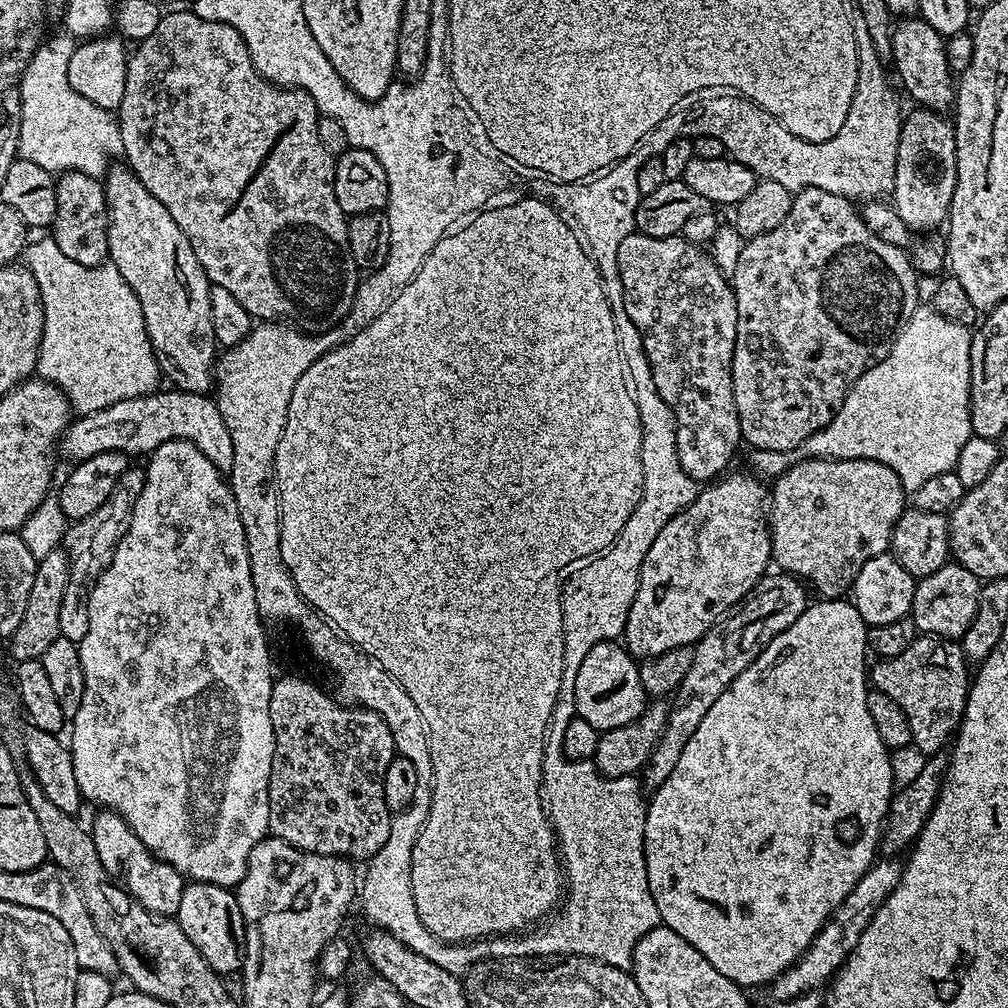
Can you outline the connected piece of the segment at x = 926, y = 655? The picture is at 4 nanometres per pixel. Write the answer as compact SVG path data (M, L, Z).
M920 634L902 654L885 656L875 663L870 668L871 687L898 702L910 722L912 743L927 757L945 751L959 729L968 701L970 661L964 656L963 643Z

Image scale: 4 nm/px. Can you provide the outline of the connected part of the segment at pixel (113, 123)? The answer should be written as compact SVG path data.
M61 33L41 43L19 77L17 153L21 159L35 162L53 174L76 171L98 178L107 173L111 156L119 157L124 151L120 124L109 109L83 98L70 86L70 58L73 57L77 41L71 33Z

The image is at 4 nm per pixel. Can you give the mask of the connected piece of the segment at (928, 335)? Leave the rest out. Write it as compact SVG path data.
M931 306L917 307L916 312L910 314L910 322L906 322L906 326L902 326L902 334L898 334L898 338L894 342L890 354L886 358L882 358L882 362L878 362L873 368L863 372L853 382L852 388L846 394L846 398L839 411L836 412L835 418L818 434L806 438L806 442L798 450L799 455L810 460L873 460L874 462L882 462L886 466L890 466L890 470L894 470L894 474L898 474L904 491L908 494L916 492L918 486L922 486L922 482L934 478L934 474L946 474L953 471L958 462L958 454L962 450L962 446L966 446L966 442L973 435L972 423L970 422L971 345L972 332L965 325L958 322L950 322L950 318L938 314L935 308Z

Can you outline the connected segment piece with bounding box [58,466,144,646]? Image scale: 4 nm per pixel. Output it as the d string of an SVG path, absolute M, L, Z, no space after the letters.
M130 466L122 474L116 489L86 518L69 523L64 531L62 547L68 554L68 581L62 594L62 610L58 610L58 626L61 636L66 637L77 646L86 638L86 630L90 630L90 610L88 609L88 595L92 593L92 586L100 576L100 571L106 567L112 551L116 549L117 539L124 534L128 527L128 519L132 516L132 503L142 494L144 485L144 468Z

